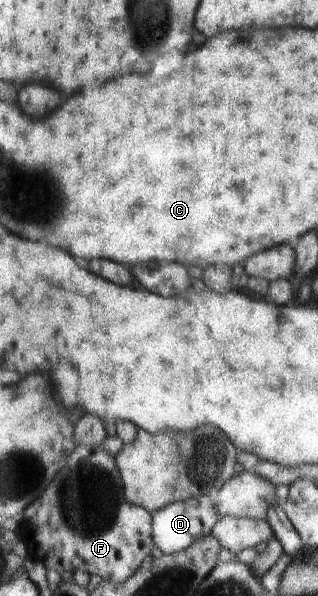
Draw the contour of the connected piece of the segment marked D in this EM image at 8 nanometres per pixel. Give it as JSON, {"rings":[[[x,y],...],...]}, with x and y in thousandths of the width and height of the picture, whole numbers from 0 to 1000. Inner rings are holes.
{"rings":[[[660,829],[632,831],[613,839],[531,844],[506,857],[478,861],[481,903],[494,913],[494,928],[528,931],[601,918],[619,903],[664,896],[682,876],[689,866]]]}

